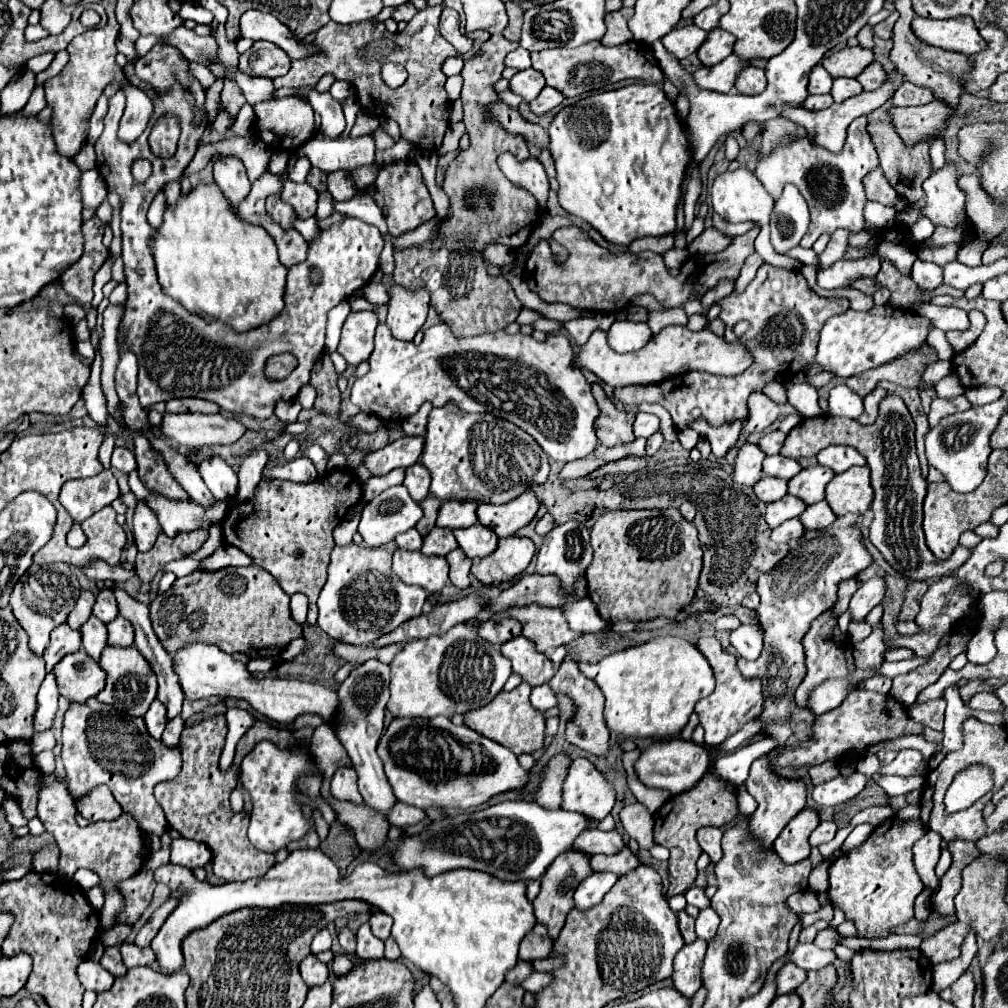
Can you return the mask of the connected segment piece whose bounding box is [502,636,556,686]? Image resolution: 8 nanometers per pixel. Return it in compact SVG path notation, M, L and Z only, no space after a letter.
M516 636L502 644L502 654L512 662L512 670L522 676L524 682L530 686L546 684L554 676L554 666L550 658L536 652L532 640L524 636Z

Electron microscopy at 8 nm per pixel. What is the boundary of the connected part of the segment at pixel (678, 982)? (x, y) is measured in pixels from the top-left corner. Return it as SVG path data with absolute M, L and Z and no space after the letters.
M696 940L692 944L684 944L684 948L674 958L674 988L684 996L692 998L696 990L702 986L702 960L706 952L706 942Z

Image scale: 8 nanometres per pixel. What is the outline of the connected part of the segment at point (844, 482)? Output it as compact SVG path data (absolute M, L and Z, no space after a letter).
M854 466L844 474L836 474L826 486L826 502L836 516L844 516L848 512L864 514L872 504L872 496L874 490L868 466Z

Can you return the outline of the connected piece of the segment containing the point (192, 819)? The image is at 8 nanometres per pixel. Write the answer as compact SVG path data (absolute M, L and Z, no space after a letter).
M214 716L198 722L192 728L184 728L180 746L182 746L182 770L176 778L168 782L160 782L154 788L154 796L160 802L168 826L178 830L184 838L200 840L208 844L212 850L212 866L214 874L222 880L246 880L254 876L262 876L268 868L274 866L274 854L260 852L254 848L246 836L248 814L234 814L230 810L230 792L236 786L240 756L236 756L236 764L226 774L218 768L218 758L224 748L226 736L226 720L224 716Z

